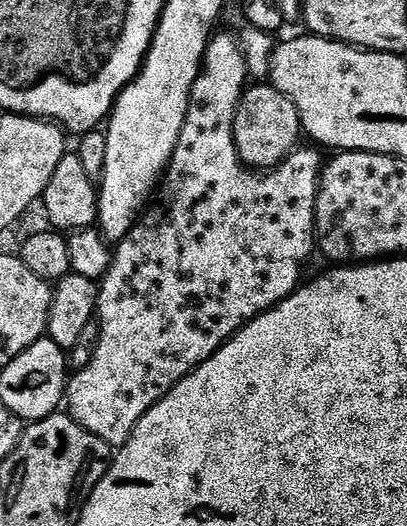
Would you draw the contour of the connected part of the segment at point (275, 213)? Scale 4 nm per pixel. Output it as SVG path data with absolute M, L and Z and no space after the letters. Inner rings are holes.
M221 32L215 33L211 37L210 43L206 45L206 54L202 58L202 70L198 73L198 79L196 84L192 84L192 92L190 93L190 99L188 100L188 116L184 120L184 128L180 128L180 140L176 140L176 152L172 156L169 166L166 167L161 179L160 189L157 191L156 197L149 203L148 209L139 217L135 226L128 232L128 236L124 236L122 242L117 243L116 249L113 251L110 267L108 272L102 279L100 279L100 289L98 291L98 308L96 311L96 321L100 327L98 332L98 343L94 349L94 355L92 360L88 360L88 364L80 371L77 371L69 379L66 387L66 393L64 395L64 406L68 411L70 417L76 420L76 424L80 424L88 432L92 432L92 436L100 436L100 440L104 440L112 448L120 448L127 440L132 436L132 432L136 428L138 421L145 416L149 410L151 410L159 400L166 395L173 386L180 380L184 380L184 376L188 376L194 371L200 363L204 360L208 360L218 349L224 345L233 334L242 329L246 323L250 322L258 315L263 314L266 310L271 310L273 306L278 305L279 302L284 301L285 298L289 298L300 285L300 279L298 277L302 274L302 265L309 260L313 254L316 254L316 235L314 233L314 217L316 216L316 196L318 195L318 176L324 165L324 157L322 158L323 151L318 148L310 148L314 150L302 150L303 148L295 148L292 153L289 154L281 166L275 166L273 170L262 173L255 172L251 167L247 166L243 162L242 157L238 155L238 149L236 148L236 140L234 139L234 117L238 111L238 102L242 98L244 91L248 86L248 75L246 72L246 57L242 54L242 44L237 37L234 38L230 34L221 34Z

